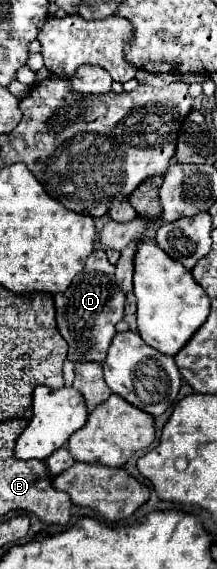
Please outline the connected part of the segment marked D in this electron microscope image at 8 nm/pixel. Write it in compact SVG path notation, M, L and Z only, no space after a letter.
M95 249L85 263L85 269L75 275L71 287L65 293L55 295L57 309L57 327L63 339L69 343L69 359L79 361L99 361L103 363L107 349L111 345L115 325L123 319L125 295L115 283L115 265L107 261L107 255L101 249Z

